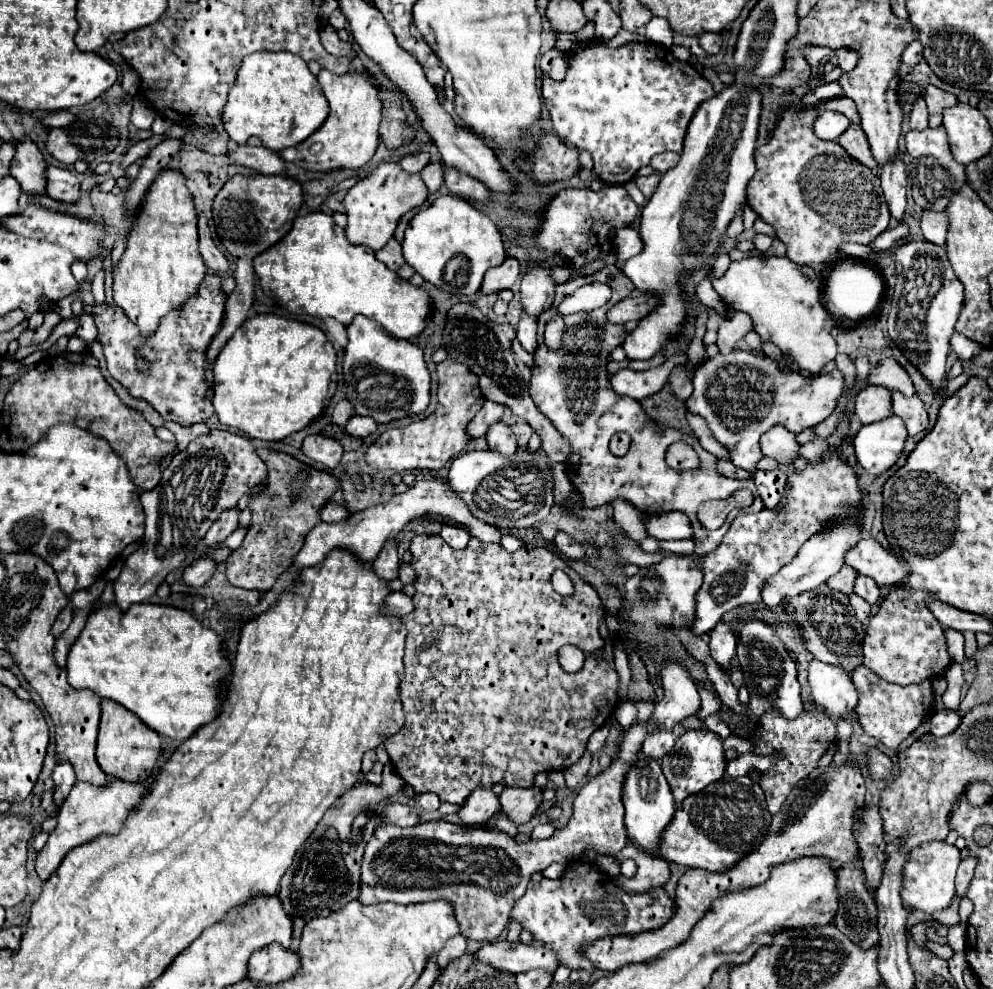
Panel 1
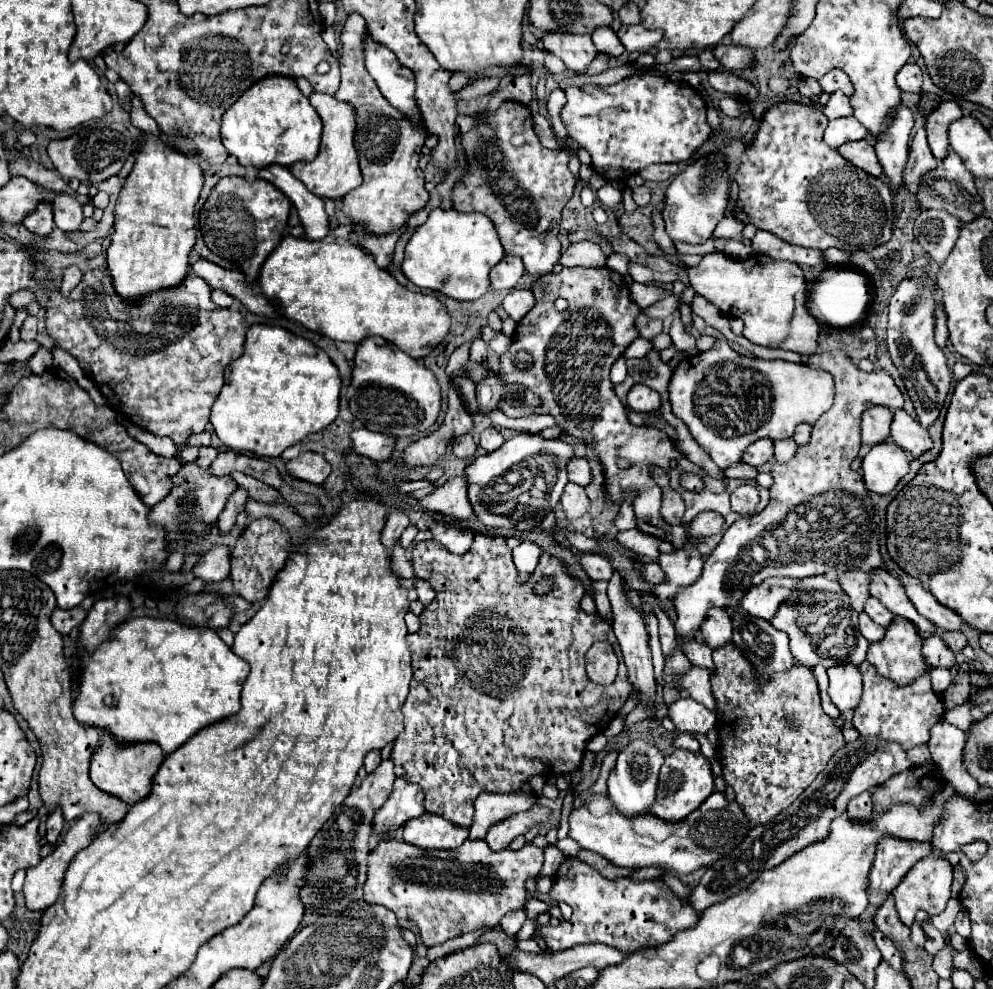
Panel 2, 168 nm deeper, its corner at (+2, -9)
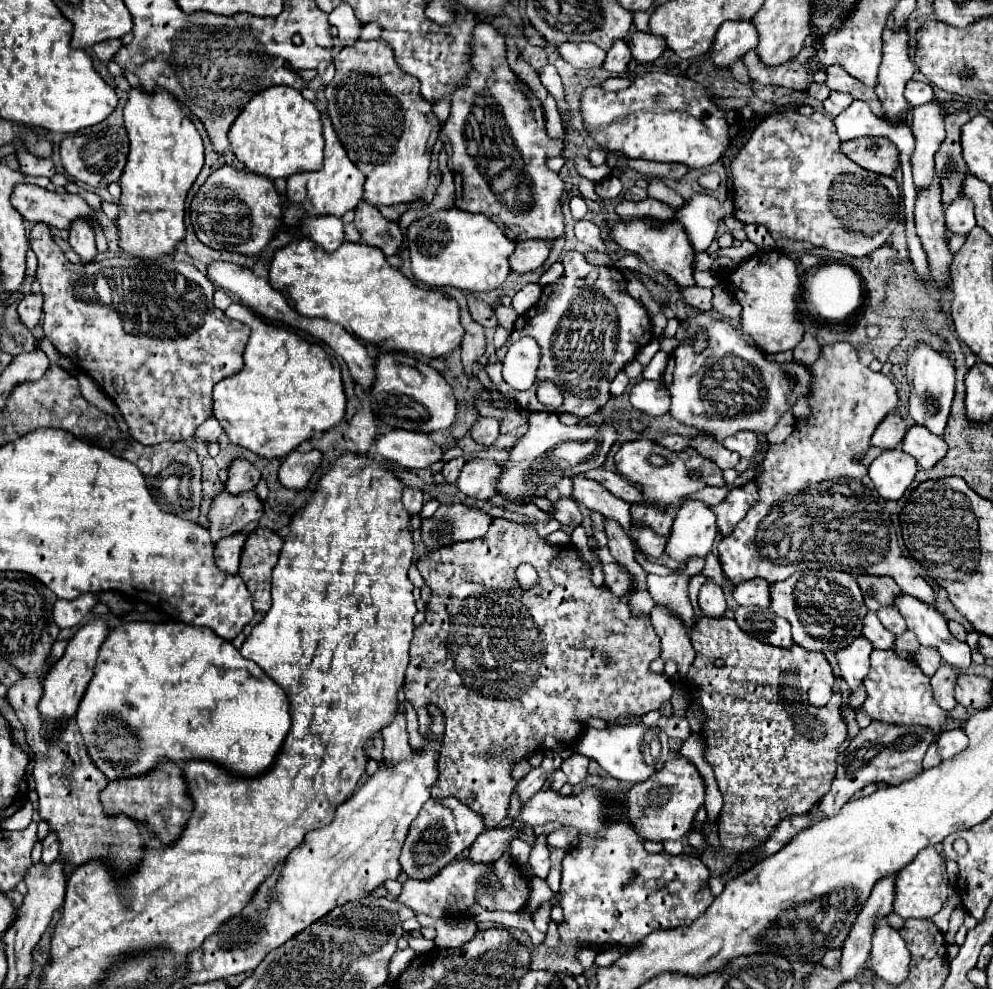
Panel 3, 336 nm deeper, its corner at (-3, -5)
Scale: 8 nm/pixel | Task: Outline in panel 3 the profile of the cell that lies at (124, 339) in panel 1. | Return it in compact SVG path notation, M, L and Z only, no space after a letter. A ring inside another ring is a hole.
M35 224L31 234L29 234L29 242L31 242L31 250L37 254L39 260L39 268L37 268L37 280L41 284L41 292L45 298L43 304L43 334L53 342L53 346L67 358L73 360L73 364L79 370L85 370L87 376L91 376L95 380L95 384L119 406L129 434L131 438L135 438L137 442L145 444L145 446L153 446L153 444L161 444L165 440L171 442L183 442L189 440L195 430L213 414L213 400L211 400L211 390L213 386L223 380L229 378L233 374L237 374L243 368L243 350L245 344L249 340L249 326L237 320L231 320L225 316L225 312L217 310L213 306L213 294L215 294L215 286L213 282L199 272L193 264L187 262L177 262L169 256L159 258L159 260L145 260L145 258L135 258L135 256L115 256L113 262L111 260L103 260L101 266L93 264L93 266L83 266L83 264L71 264L67 262L67 258L63 256L61 248L53 242L51 232L45 224Z

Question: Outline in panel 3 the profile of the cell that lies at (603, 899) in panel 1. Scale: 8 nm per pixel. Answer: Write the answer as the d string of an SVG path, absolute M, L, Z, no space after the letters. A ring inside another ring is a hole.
M607 790L607 804L611 806L607 810L607 828L601 830L601 832L595 832L595 834L589 834L589 832L579 832L579 844L575 848L571 848L565 858L563 858L563 878L561 878L561 894L563 894L563 912L565 912L565 920L563 924L559 924L559 936L561 936L561 942L567 944L567 946L577 946L577 948L583 948L583 946L599 946L599 944L611 944L611 946L617 946L617 944L625 944L625 946L635 946L639 944L645 936L649 936L651 932L655 930L669 930L669 928L679 928L679 926L687 926L691 924L697 916L701 916L707 906L713 902L713 892L709 890L709 868L693 854L679 854L679 856L669 856L665 852L661 854L647 854L645 848L643 848L643 842L639 840L639 836L635 836L635 830L625 822L625 814L623 814L623 808L625 808L625 792L621 790Z

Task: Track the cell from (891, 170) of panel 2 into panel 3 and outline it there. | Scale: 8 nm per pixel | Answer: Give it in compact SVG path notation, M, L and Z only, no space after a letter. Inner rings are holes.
M891 16L887 20L885 32L883 32L883 60L879 66L879 78L875 86L875 94L879 96L883 110L887 112L887 122L897 124L897 116L901 112L911 112L911 106L907 104L903 90L905 84L911 80L915 72L915 64L909 60L907 54L907 24L901 28L895 28Z

